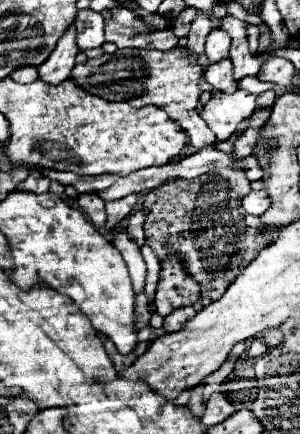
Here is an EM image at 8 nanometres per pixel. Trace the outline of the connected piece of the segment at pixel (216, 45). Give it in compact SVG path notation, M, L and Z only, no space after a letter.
M213 29L209 35L207 35L207 43L205 43L205 55L207 59L213 63L213 61L221 61L223 57L229 55L229 35L225 35L223 29Z

